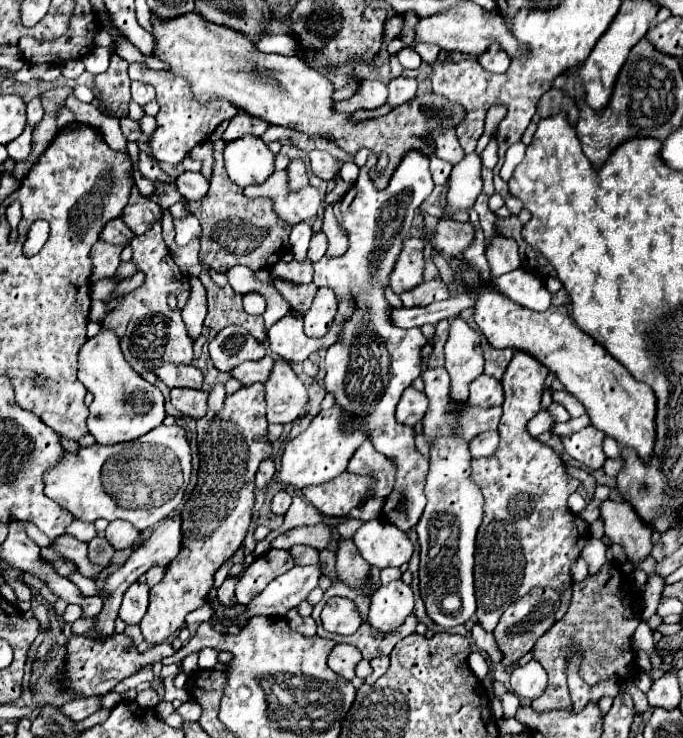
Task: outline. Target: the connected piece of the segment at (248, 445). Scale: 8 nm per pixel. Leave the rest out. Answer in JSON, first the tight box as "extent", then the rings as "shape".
{"extent":[140,382,272,644],"shape":[[[256,382],[252,386],[244,386],[234,394],[228,394],[224,400],[224,408],[214,412],[208,410],[204,418],[196,420],[196,432],[198,432],[198,454],[200,454],[200,470],[198,470],[198,482],[186,500],[182,508],[182,548],[180,554],[168,564],[168,570],[164,578],[150,588],[150,606],[146,616],[140,622],[142,636],[148,644],[160,644],[166,642],[168,636],[172,636],[180,626],[184,626],[184,618],[188,612],[200,608],[210,594],[210,588],[214,584],[214,574],[222,564],[226,564],[234,552],[240,548],[252,516],[254,506],[254,474],[262,460],[270,458],[272,444],[266,440],[267,434],[266,402],[264,385]]]}

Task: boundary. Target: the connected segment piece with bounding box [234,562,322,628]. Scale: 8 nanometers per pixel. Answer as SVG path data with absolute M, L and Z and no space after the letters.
M322 562L312 566L294 566L286 574L274 578L256 598L248 604L244 616L238 616L234 626L242 628L252 616L286 616L296 608L312 588L318 586Z

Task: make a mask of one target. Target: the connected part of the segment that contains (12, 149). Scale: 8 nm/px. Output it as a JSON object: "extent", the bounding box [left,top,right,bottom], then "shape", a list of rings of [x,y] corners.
{"extent":[6,123,33,160],"shape":[[[27,123],[24,132],[16,140],[12,140],[12,144],[6,146],[10,158],[22,160],[22,158],[26,158],[26,154],[30,154],[30,142],[32,142],[30,138],[32,138],[32,133],[33,128]]]}

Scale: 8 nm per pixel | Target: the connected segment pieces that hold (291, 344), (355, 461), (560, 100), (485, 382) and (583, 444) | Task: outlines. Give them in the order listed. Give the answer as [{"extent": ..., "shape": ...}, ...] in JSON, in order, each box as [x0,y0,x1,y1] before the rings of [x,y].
[{"extent":[268,300,356,362],"shape":[[[338,300],[336,320],[332,322],[330,330],[322,338],[308,338],[302,330],[302,314],[296,310],[290,310],[280,322],[276,322],[268,330],[268,346],[282,360],[304,362],[310,354],[326,346],[332,346],[338,340],[338,334],[342,332],[344,322],[348,320],[348,316],[354,314],[354,310],[356,306],[352,300]]]},{"extent":[348,440,396,498],"shape":[[[368,440],[350,458],[348,472],[368,474],[376,478],[376,486],[372,488],[374,498],[386,498],[394,488],[394,474],[396,474],[394,464],[388,458],[384,458],[380,452],[376,452]]]},{"extent":[538,88,580,126],"shape":[[[552,88],[552,90],[548,90],[548,92],[542,96],[542,100],[538,102],[538,116],[540,116],[540,118],[548,118],[548,116],[554,116],[554,114],[558,114],[558,112],[564,112],[564,114],[568,116],[568,122],[570,122],[572,126],[576,126],[578,114],[580,114],[576,102],[574,102],[572,98],[568,98],[564,92]]]},{"extent":[470,376,504,408],"shape":[[[478,376],[476,382],[470,384],[470,404],[488,408],[488,406],[500,406],[504,402],[504,392],[502,386],[496,378],[492,376]]]},{"extent":[562,424,606,470],"shape":[[[592,424],[582,428],[580,432],[574,432],[566,438],[562,438],[564,450],[578,462],[582,462],[584,466],[588,466],[590,470],[598,470],[602,468],[606,454],[602,452],[602,440],[604,440],[604,432],[600,432],[598,428],[594,428]]]}]

